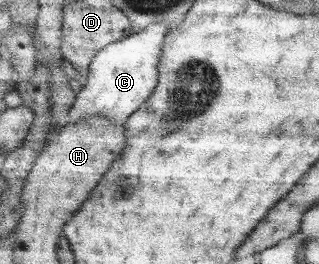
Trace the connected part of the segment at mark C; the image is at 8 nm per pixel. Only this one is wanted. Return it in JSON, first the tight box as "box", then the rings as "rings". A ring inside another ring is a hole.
{"box":[70,21,176,123],"rings":[[[160,21],[149,24],[140,32],[124,37],[103,48],[92,61],[89,80],[77,93],[75,105],[70,110],[72,123],[89,116],[108,117],[117,123],[127,120],[140,110],[148,98],[155,94],[160,80],[160,58],[164,42],[176,24]]]}

